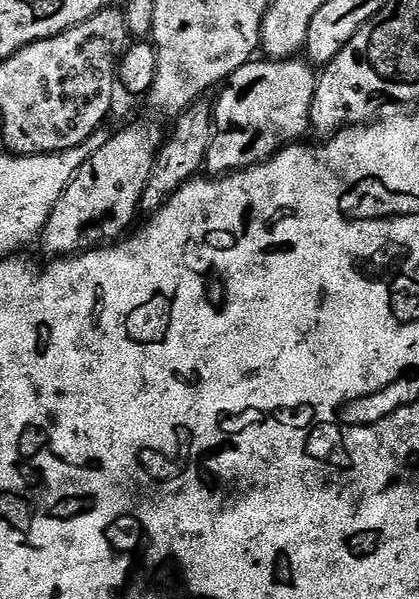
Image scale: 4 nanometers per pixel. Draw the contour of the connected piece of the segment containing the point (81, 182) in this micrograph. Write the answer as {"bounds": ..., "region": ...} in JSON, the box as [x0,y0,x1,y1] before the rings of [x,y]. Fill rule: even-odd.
{"bounds":[42,122,165,256],"region":[[[136,122],[109,136],[106,144],[78,168],[72,183],[66,192],[62,192],[42,235],[42,243],[52,256],[95,250],[129,233],[131,222],[140,210],[142,192],[146,192],[150,172],[154,172],[156,153],[165,137],[165,131],[160,131],[154,123]]]}

